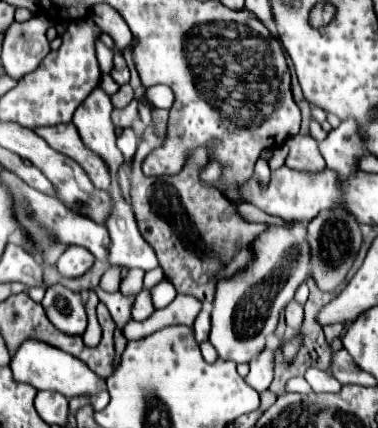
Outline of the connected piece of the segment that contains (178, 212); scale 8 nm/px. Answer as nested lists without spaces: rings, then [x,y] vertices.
[[[161,109],[161,131],[155,131],[155,137],[141,137],[137,153],[131,159],[131,205],[139,231],[155,249],[159,265],[163,267],[165,277],[175,285],[177,293],[191,295],[199,301],[213,301],[217,283],[221,279],[231,279],[233,275],[249,267],[249,263],[253,261],[251,245],[267,229],[267,225],[245,221],[239,215],[235,203],[231,203],[213,187],[201,183],[199,169],[209,163],[205,149],[197,149],[195,153],[191,153],[183,171],[173,177],[143,175],[143,159],[163,143],[167,115],[167,109]]]

